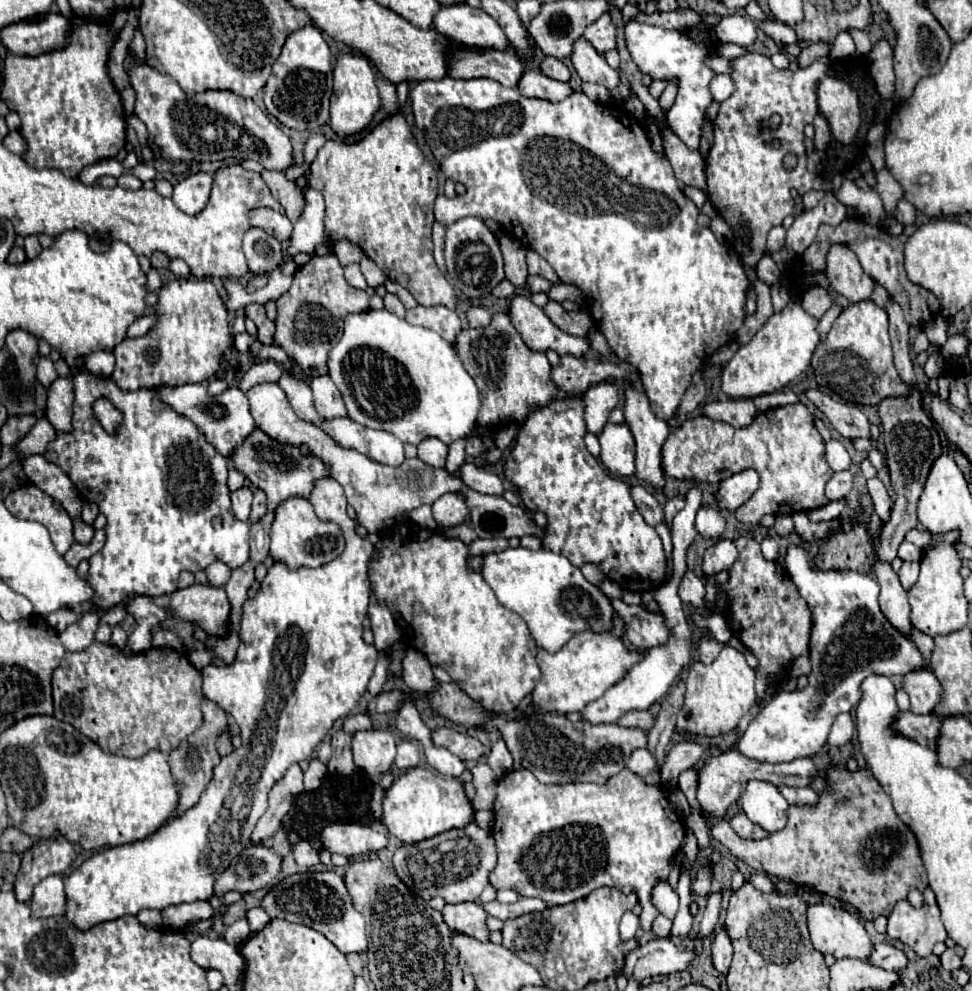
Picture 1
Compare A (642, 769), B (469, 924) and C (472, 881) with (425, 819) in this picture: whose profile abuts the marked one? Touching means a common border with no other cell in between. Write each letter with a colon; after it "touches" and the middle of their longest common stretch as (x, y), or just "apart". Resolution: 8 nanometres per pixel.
A: apart
B: apart
C: touches (436, 834)

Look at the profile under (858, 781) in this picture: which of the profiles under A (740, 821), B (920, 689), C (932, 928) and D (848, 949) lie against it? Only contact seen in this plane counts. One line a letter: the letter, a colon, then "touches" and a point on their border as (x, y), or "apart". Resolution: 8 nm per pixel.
A: touches (745, 837)
B: apart
C: touches (894, 905)
D: touches (860, 918)

